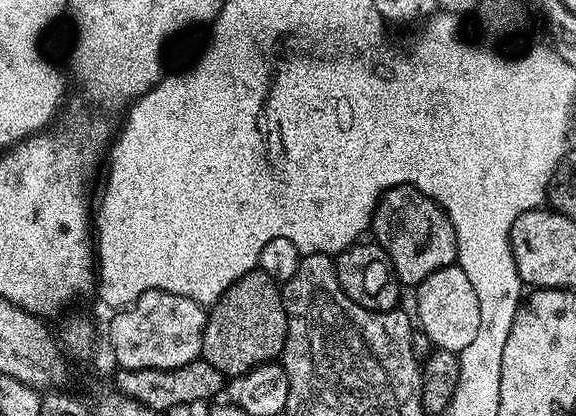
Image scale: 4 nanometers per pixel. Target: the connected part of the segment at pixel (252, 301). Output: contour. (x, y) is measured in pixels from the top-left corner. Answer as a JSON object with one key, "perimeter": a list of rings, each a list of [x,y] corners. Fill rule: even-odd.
{"perimeter":[[[255,270],[232,282],[207,311],[201,359],[211,363],[226,378],[237,378],[256,366],[277,361],[287,334],[288,318],[279,281]]]}

